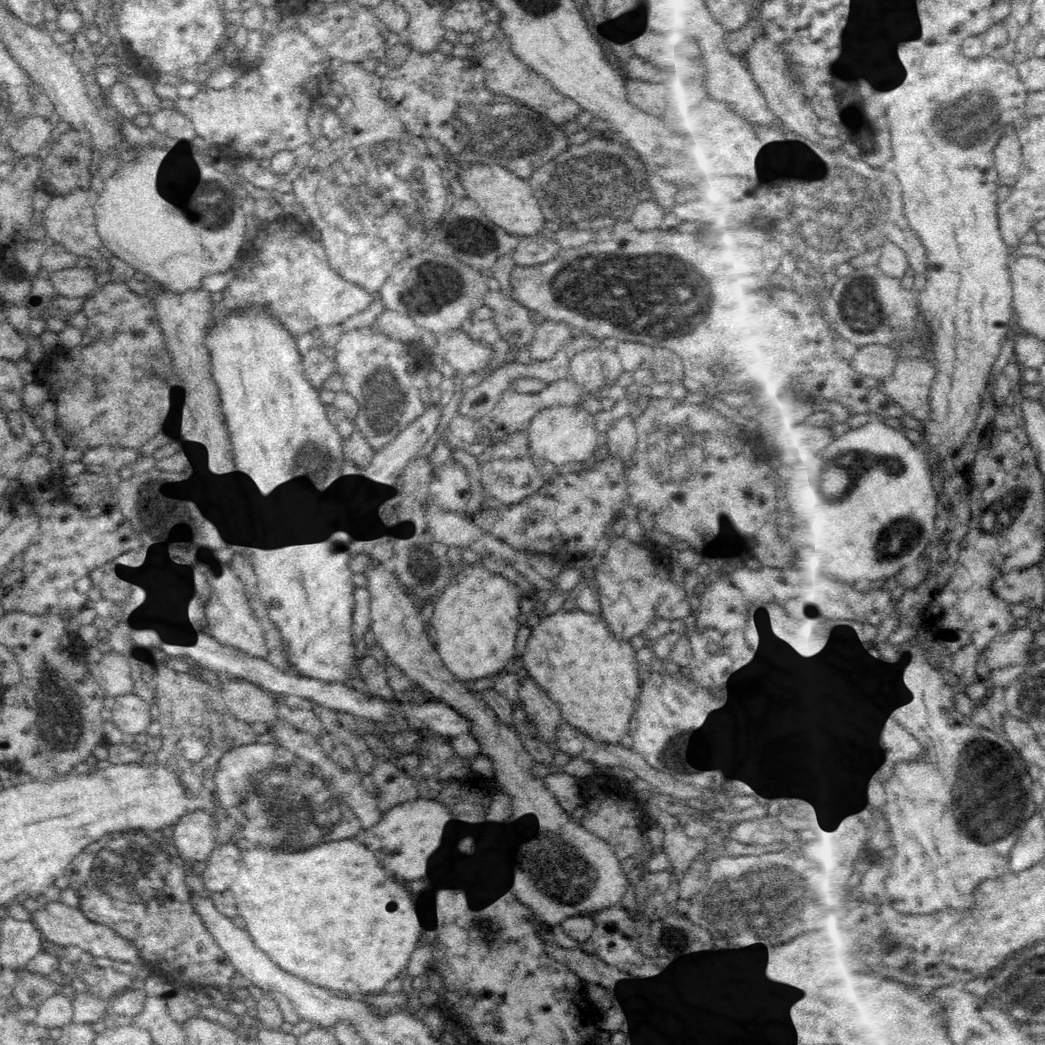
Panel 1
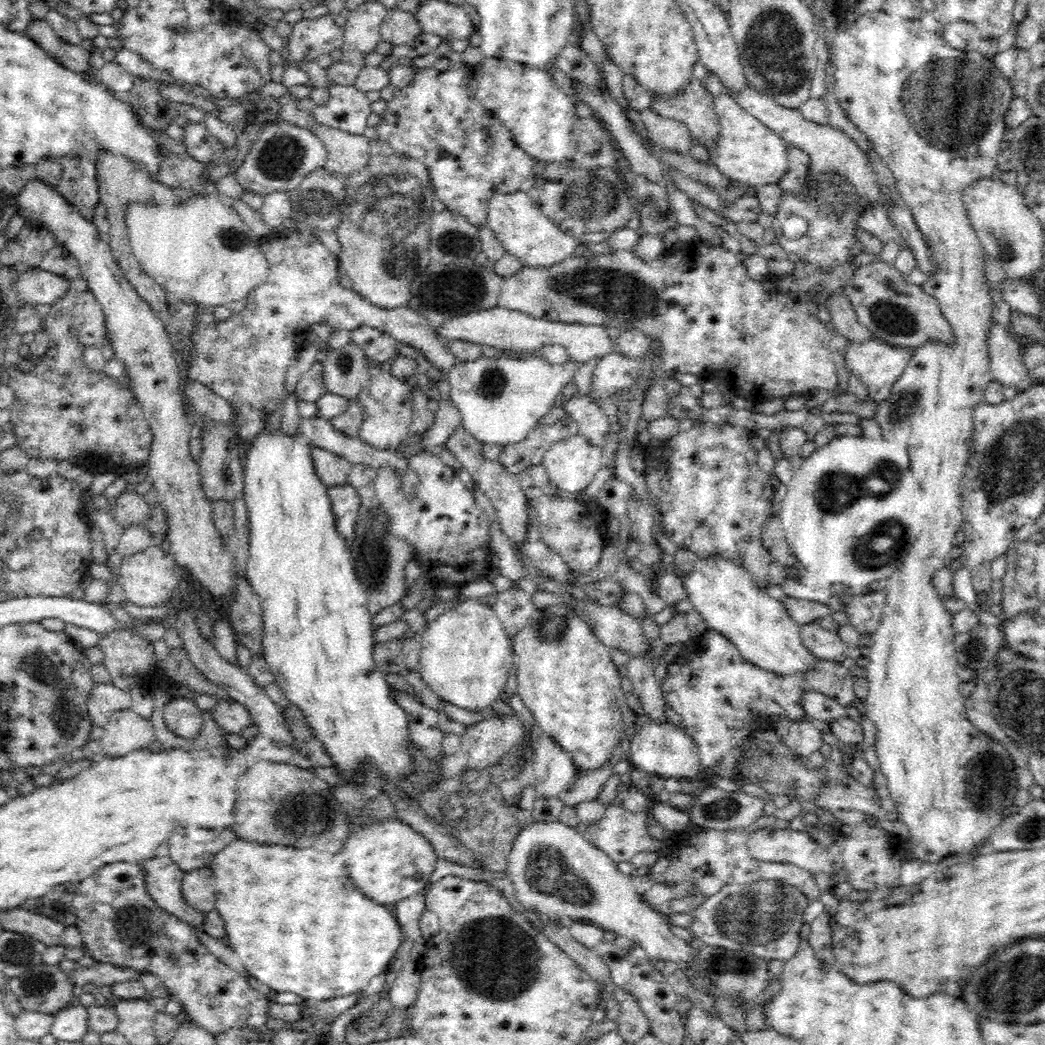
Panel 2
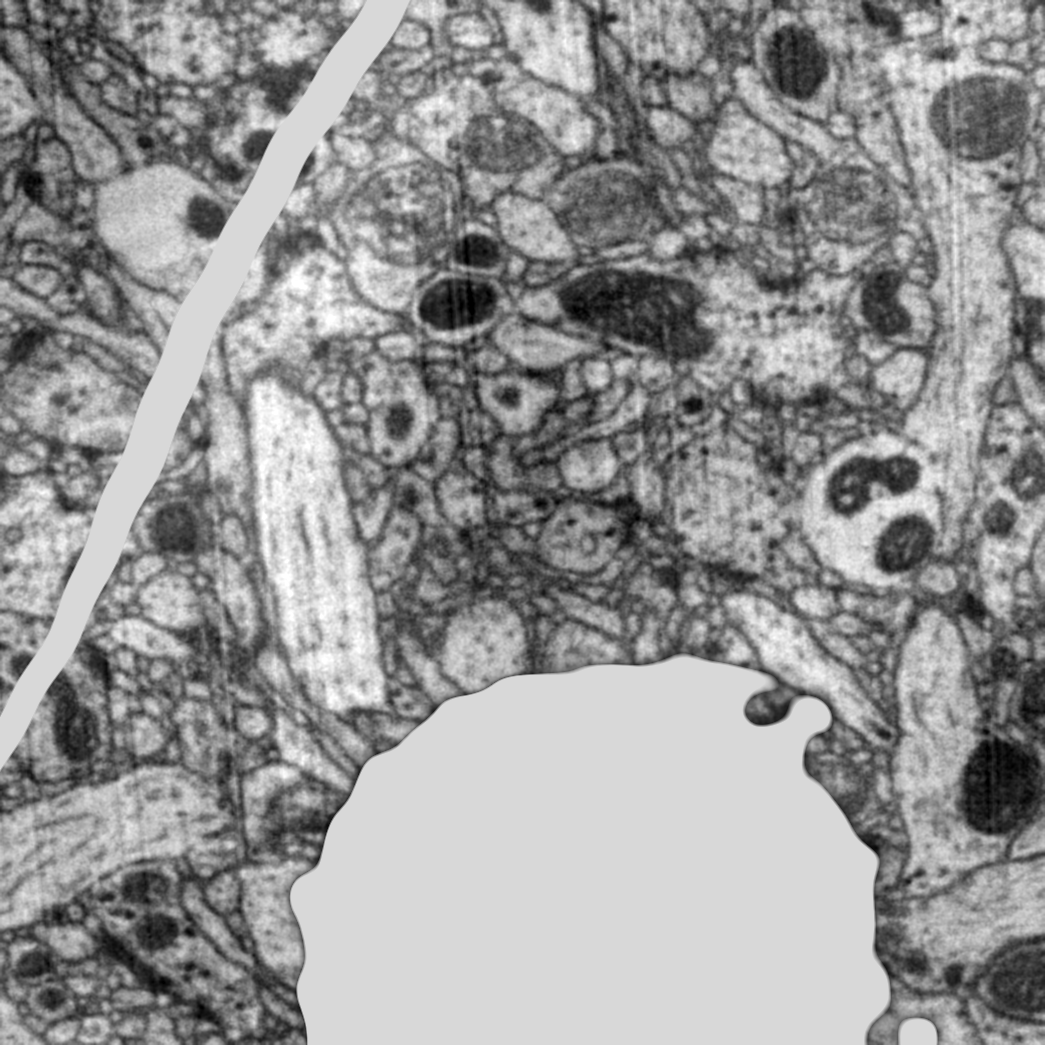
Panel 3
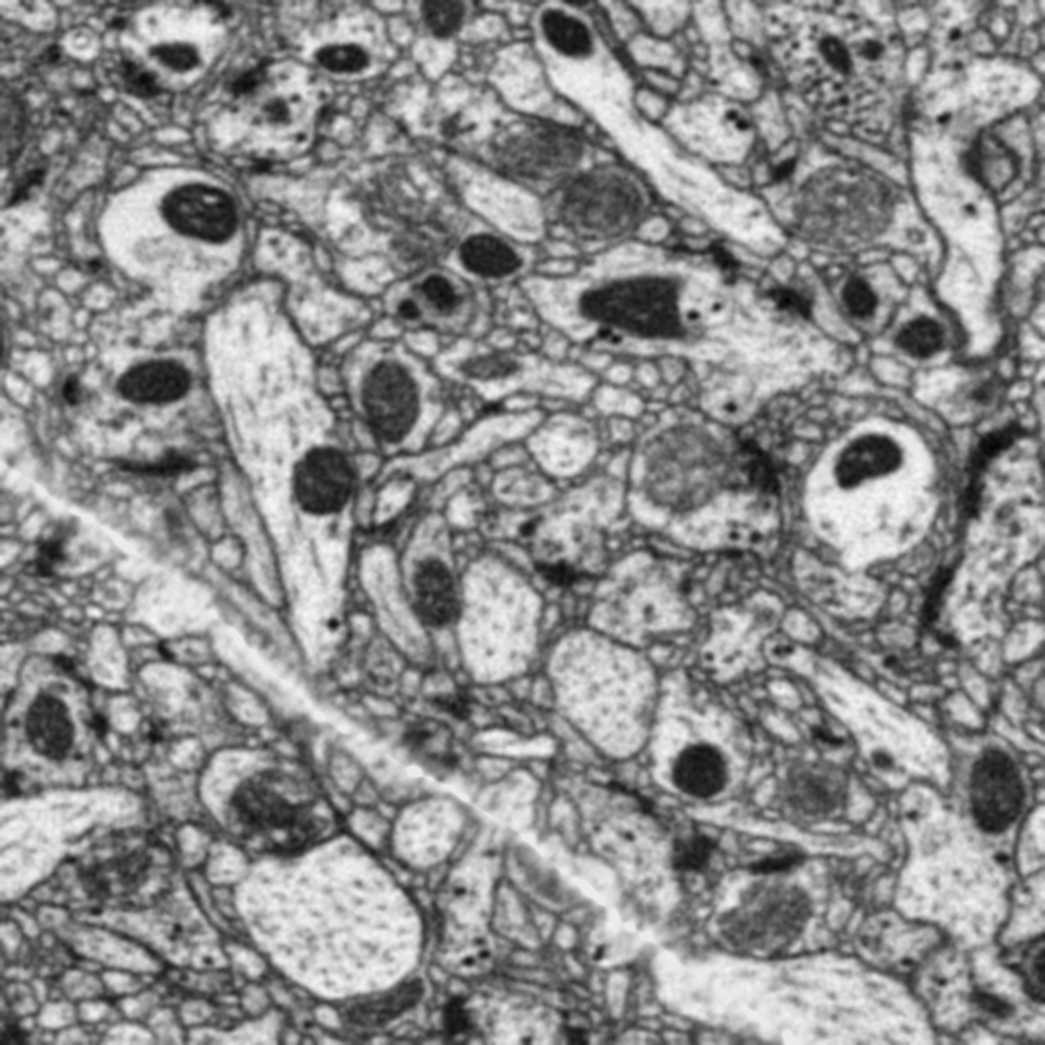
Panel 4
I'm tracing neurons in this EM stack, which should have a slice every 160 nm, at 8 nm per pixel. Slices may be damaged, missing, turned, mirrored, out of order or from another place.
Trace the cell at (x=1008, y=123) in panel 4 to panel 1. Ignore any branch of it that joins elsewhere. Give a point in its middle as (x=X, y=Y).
(x=1007, y=154)

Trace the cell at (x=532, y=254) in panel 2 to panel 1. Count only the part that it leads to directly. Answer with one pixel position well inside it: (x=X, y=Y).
(x=507, y=201)

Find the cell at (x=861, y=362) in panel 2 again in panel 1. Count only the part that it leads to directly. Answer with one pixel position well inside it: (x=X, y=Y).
(x=909, y=388)

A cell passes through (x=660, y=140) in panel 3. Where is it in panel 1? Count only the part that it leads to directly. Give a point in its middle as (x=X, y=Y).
(x=650, y=98)

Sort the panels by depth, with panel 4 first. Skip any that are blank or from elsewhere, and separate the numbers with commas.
4, 1, 3, 2

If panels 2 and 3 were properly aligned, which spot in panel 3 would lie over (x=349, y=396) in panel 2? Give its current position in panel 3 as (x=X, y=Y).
(x=362, y=403)

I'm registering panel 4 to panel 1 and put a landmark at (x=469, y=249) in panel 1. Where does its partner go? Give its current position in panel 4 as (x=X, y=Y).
(x=480, y=265)

